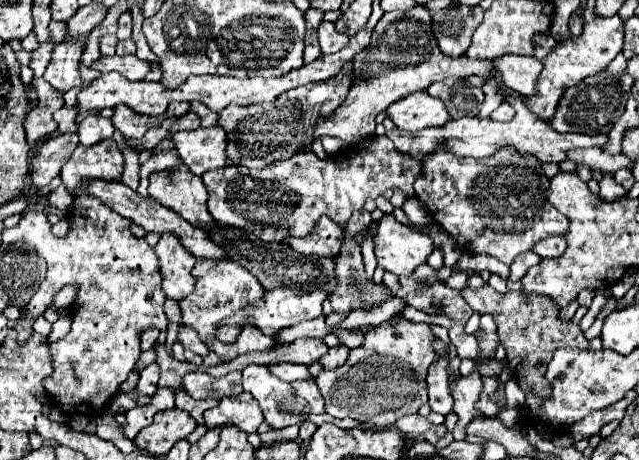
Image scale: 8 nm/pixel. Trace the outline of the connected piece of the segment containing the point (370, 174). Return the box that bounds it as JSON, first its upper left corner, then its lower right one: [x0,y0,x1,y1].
[202,135,420,243]

